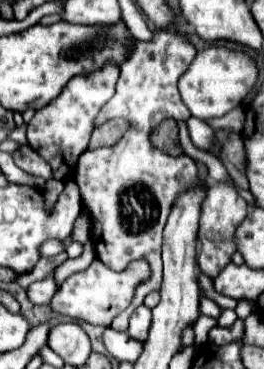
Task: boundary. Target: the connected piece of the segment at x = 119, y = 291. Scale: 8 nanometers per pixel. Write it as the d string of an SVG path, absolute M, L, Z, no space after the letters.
M97 261L97 263L91 263L85 271L79 271L63 281L61 289L55 293L51 301L51 309L71 319L109 327L113 317L119 315L131 303L137 283L141 283L147 277L149 277L149 265L145 261L135 261L127 271L121 271L121 273L115 273Z

